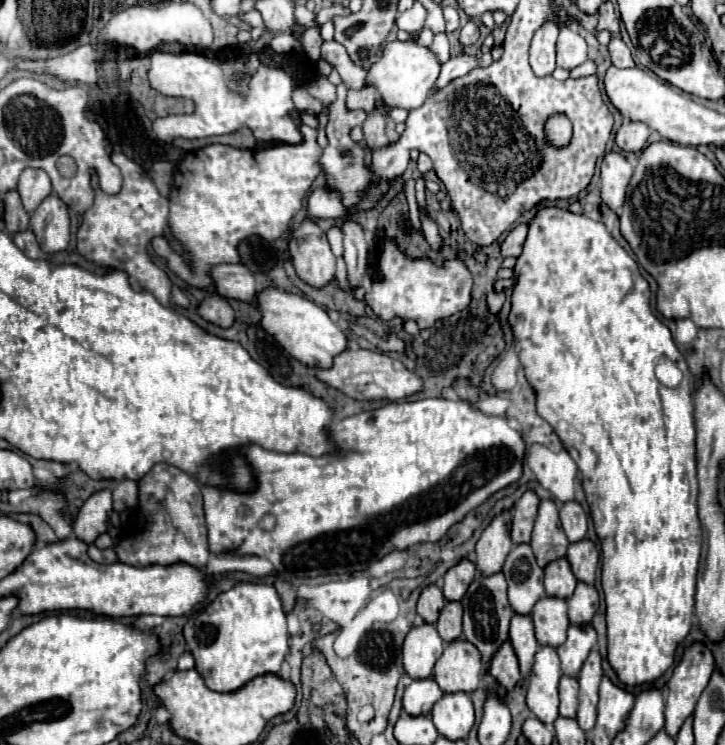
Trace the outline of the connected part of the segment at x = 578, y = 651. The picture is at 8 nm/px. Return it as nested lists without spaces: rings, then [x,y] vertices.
[[[571,623],[571,627],[567,629],[567,641],[561,647],[557,647],[563,673],[569,677],[577,677],[589,651],[595,649],[595,645],[597,645],[597,633],[593,625],[577,627]]]

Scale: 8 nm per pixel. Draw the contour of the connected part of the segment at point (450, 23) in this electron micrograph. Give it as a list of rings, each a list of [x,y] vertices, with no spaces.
[[[445,7],[445,9],[443,9],[443,17],[445,17],[445,25],[447,25],[445,31],[447,31],[447,33],[459,29],[459,13],[457,13],[455,7]]]

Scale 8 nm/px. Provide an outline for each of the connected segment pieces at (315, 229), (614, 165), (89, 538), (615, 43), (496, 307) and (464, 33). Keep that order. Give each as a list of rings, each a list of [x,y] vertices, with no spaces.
[[[305,219],[289,241],[291,263],[301,281],[315,289],[323,289],[335,277],[335,255],[329,247],[325,231],[311,219]]]
[[[609,151],[601,163],[601,199],[619,211],[625,201],[625,191],[631,179],[631,163],[617,151]]]
[[[103,489],[91,495],[77,513],[73,523],[73,535],[91,545],[101,533],[107,531],[111,515],[111,491]]]
[[[615,35],[609,43],[609,53],[611,53],[611,61],[615,67],[633,67],[635,61],[631,57],[629,47],[623,43],[623,39],[619,35]]]
[[[492,290],[487,294],[487,309],[489,313],[497,315],[501,310],[506,299],[506,294],[504,291],[497,293],[495,290]]]
[[[469,21],[469,23],[461,29],[459,43],[461,43],[461,45],[471,45],[471,43],[475,43],[477,39],[479,39],[479,27],[477,27],[473,21]]]

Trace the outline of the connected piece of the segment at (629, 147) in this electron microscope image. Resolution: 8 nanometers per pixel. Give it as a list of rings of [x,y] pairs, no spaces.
[[[623,123],[617,131],[617,145],[623,149],[623,151],[641,151],[649,139],[649,133],[651,129],[645,125],[645,123]]]

